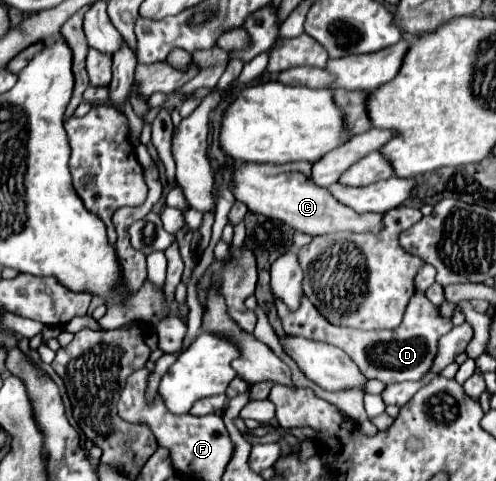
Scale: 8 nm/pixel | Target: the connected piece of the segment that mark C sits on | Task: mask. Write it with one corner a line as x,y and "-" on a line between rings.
238,163
234,175
234,197
244,201
250,211
262,213
270,219
284,221
296,231
308,235
324,235
330,231
380,231
382,215
356,213
350,207
342,205
326,187
318,187
310,179
310,163
288,163
288,165
270,165
270,163

